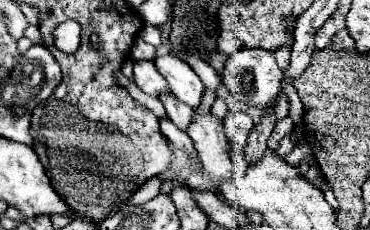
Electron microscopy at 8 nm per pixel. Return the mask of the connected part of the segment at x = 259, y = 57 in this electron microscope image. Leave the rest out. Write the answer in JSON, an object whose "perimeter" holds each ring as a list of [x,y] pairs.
{"perimeter":[[[249,48],[237,52],[225,68],[225,82],[229,82],[229,76],[251,72],[253,74],[253,86],[249,90],[241,88],[239,96],[241,102],[249,106],[257,106],[261,110],[267,110],[269,106],[277,104],[277,98],[281,94],[281,82],[283,72],[275,62],[273,52],[263,48]]]}

